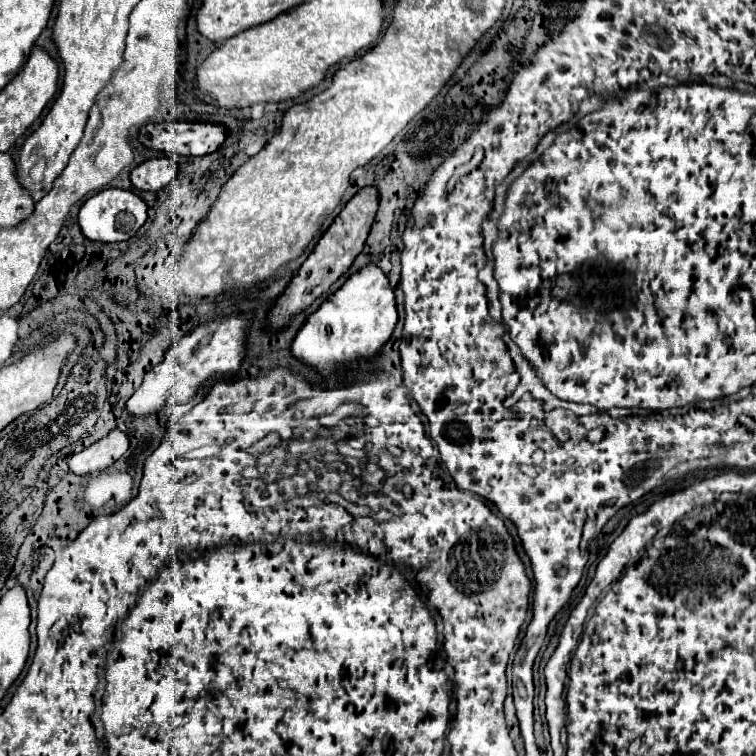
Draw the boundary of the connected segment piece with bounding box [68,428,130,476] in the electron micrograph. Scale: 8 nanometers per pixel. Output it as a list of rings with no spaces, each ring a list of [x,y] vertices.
[[[116,428],[108,436],[104,436],[96,444],[92,444],[90,448],[74,454],[68,460],[68,466],[78,476],[106,470],[128,450],[128,446],[130,446],[128,436]]]

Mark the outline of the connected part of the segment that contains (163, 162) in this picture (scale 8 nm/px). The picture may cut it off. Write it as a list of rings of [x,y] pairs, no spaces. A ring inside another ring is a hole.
[[[168,156],[152,158],[142,162],[130,172],[130,180],[138,190],[150,190],[150,192],[160,192],[170,186],[174,178],[180,176],[180,170],[176,162]]]

